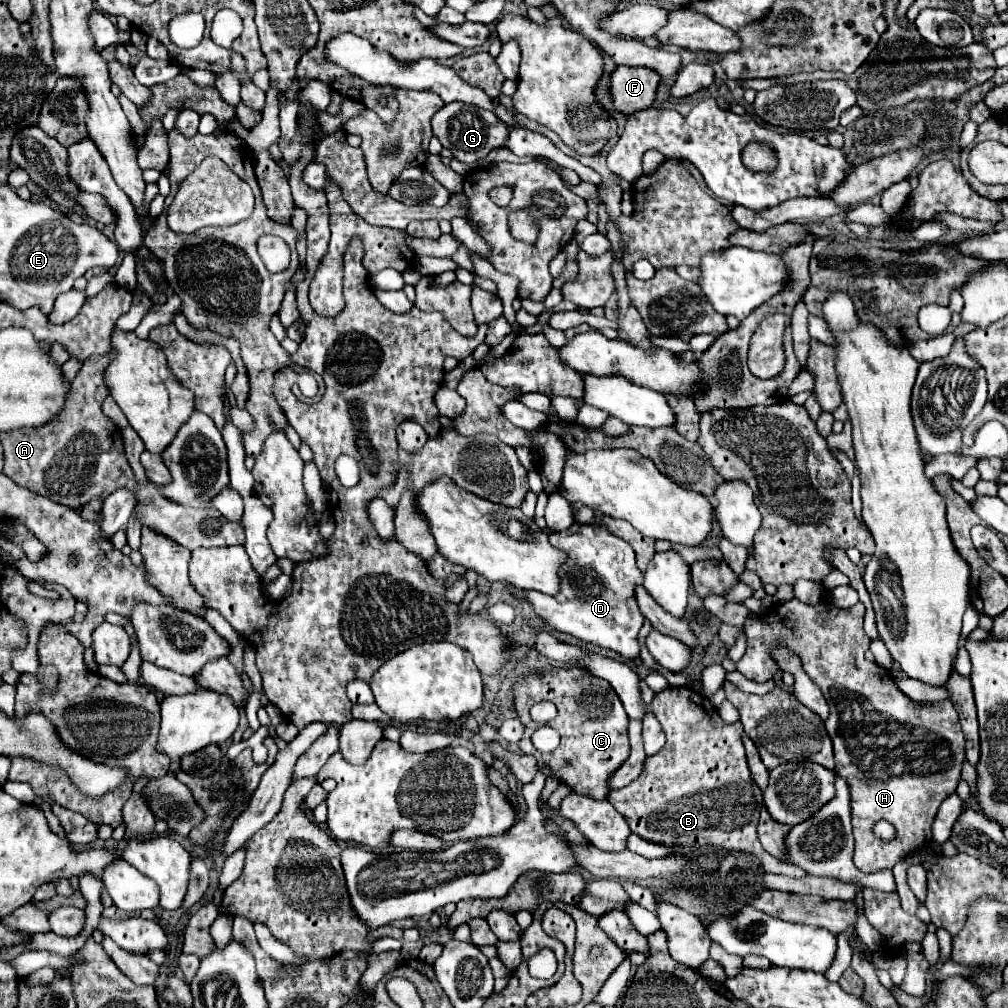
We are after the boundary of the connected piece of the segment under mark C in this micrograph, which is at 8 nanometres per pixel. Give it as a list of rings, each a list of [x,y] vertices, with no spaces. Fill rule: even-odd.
[[[582,667],[572,669],[550,669],[540,675],[526,675],[518,677],[514,685],[514,707],[520,719],[526,725],[526,733],[522,741],[518,743],[520,749],[526,755],[534,755],[538,759],[538,769],[546,775],[560,777],[562,783],[566,783],[574,793],[578,795],[590,795],[592,799],[606,799],[608,787],[606,777],[612,775],[630,755],[628,745],[628,717],[622,707],[622,701],[618,699],[616,691],[606,683],[604,679],[598,679],[596,675],[590,675]],[[552,701],[558,707],[558,715],[548,723],[534,723],[530,719],[530,707],[534,703]],[[548,725],[560,733],[560,747],[554,753],[538,753],[534,745],[530,743],[530,735],[534,729]]]

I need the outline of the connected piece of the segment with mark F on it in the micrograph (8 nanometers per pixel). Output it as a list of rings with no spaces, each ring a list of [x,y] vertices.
[[[620,65],[610,73],[610,97],[614,109],[622,115],[652,107],[660,75],[646,67]]]

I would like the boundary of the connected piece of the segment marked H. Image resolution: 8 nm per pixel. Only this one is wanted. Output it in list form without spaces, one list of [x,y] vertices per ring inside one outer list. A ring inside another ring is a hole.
[[[798,599],[772,605],[770,611],[760,617],[746,619],[744,631],[748,649],[736,663],[740,673],[730,671],[726,679],[746,693],[762,695],[774,689],[770,677],[780,671],[772,651],[784,647],[800,657],[802,669],[820,687],[830,705],[826,731],[834,743],[834,773],[846,777],[850,783],[852,827],[856,839],[854,863],[860,871],[874,873],[892,869],[904,853],[926,847],[926,843],[932,841],[932,821],[944,797],[956,791],[966,753],[958,713],[948,699],[926,705],[912,701],[898,689],[890,671],[864,659],[870,639],[862,629],[862,619],[862,603],[850,609],[838,609],[828,601],[806,605]],[[876,819],[900,821],[898,839],[894,843],[876,847],[876,837],[872,833]]]

